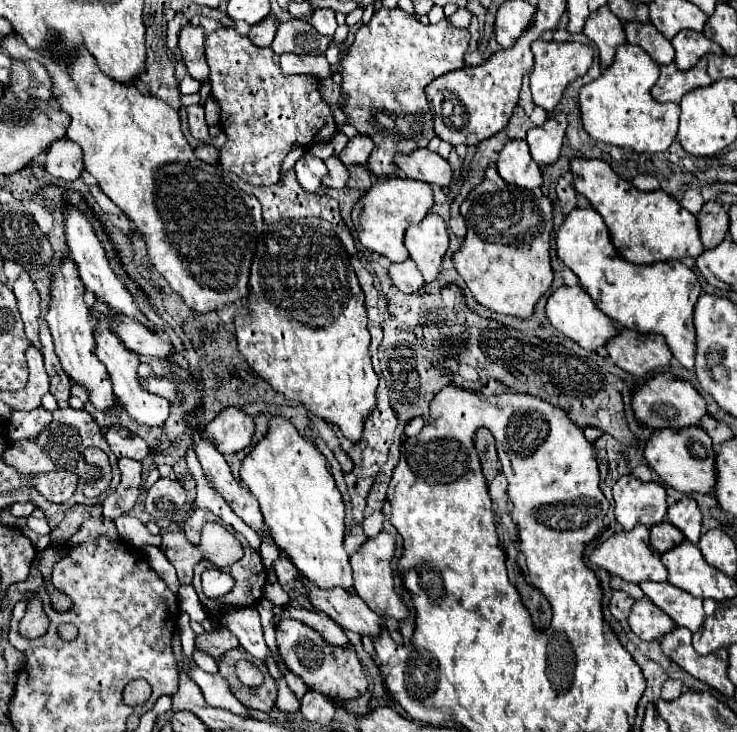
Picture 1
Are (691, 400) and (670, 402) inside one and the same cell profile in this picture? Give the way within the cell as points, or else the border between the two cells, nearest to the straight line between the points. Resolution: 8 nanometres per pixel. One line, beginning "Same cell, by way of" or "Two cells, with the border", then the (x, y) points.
Same cell, by way of (680, 402)

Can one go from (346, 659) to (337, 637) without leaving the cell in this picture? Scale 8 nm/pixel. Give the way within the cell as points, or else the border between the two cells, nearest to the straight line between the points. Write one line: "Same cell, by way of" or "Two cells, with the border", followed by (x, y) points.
Two cells, with the border (276, 625), (285, 620), (299, 620), (316, 630), (316, 632), (319, 632), (326, 642), (334, 646), (345, 648), (349, 643)

